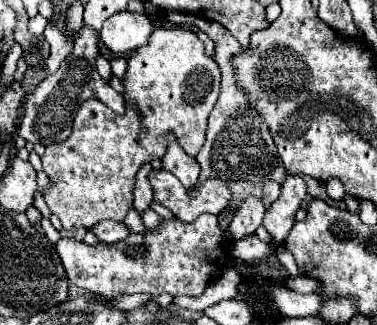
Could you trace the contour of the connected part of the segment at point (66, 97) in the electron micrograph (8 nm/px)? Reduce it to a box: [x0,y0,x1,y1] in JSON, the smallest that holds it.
[18,25,124,145]

